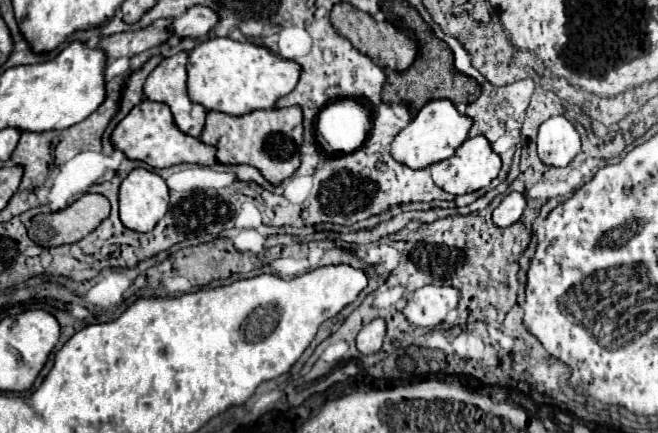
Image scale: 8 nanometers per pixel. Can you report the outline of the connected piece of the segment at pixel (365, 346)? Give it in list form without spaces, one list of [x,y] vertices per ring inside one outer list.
[[[374,318],[370,324],[366,324],[358,338],[356,338],[356,346],[362,354],[376,354],[382,348],[386,336],[386,320],[384,318]]]

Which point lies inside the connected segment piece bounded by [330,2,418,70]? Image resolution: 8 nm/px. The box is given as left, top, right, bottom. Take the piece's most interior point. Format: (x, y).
(389, 46)

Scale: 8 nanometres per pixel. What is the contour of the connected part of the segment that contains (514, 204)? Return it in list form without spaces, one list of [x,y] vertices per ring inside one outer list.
[[[510,192],[510,194],[500,202],[500,206],[494,210],[492,222],[494,222],[496,226],[500,226],[500,228],[512,226],[514,222],[520,220],[524,208],[526,208],[526,196],[520,194],[520,192]]]

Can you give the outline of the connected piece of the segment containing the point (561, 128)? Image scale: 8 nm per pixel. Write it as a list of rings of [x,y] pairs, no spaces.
[[[564,116],[548,118],[538,130],[538,156],[548,166],[568,166],[580,152],[580,134]]]

